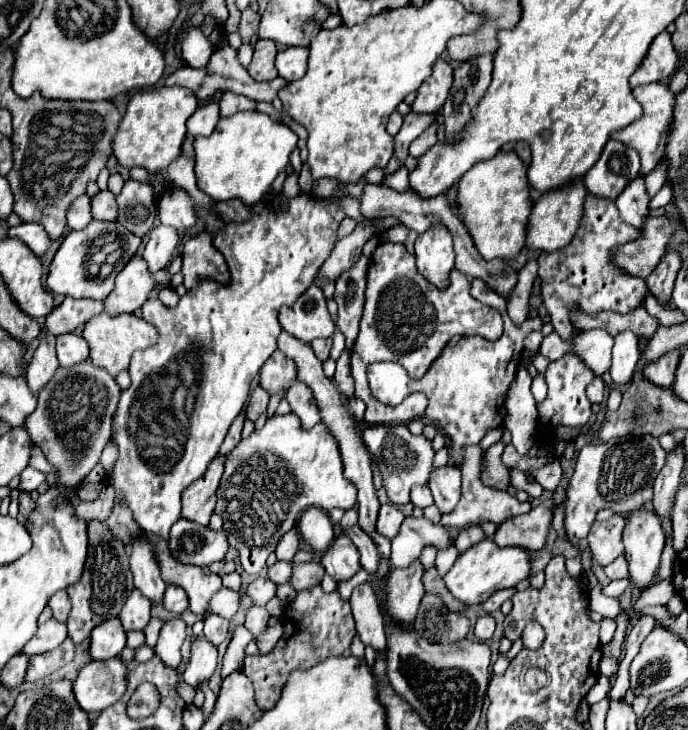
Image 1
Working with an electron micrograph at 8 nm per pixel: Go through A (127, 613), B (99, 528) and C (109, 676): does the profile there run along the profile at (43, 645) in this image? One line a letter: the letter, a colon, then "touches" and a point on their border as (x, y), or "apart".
A: apart
B: touches (67, 629)
C: apart

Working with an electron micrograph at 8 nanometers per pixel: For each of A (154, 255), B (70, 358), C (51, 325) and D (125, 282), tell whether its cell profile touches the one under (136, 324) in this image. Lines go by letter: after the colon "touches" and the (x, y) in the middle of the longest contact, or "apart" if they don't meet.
A: apart
B: touches (88, 346)
C: touches (92, 317)
D: touches (117, 315)

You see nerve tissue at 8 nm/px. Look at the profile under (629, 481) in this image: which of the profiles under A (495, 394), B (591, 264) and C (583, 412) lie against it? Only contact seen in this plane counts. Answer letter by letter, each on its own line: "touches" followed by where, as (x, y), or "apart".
A: apart
B: apart
C: apart

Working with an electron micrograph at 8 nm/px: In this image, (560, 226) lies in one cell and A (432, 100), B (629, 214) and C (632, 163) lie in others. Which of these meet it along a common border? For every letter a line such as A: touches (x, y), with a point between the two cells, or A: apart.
A: apart
B: apart
C: touches (584, 185)

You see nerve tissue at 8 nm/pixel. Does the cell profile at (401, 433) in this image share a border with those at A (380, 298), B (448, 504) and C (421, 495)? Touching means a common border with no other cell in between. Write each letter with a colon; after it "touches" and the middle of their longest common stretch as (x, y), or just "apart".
A: touches (385, 424)
B: touches (429, 475)
C: touches (412, 486)

